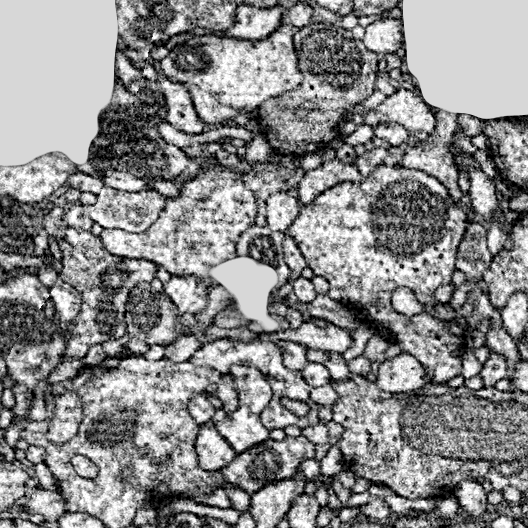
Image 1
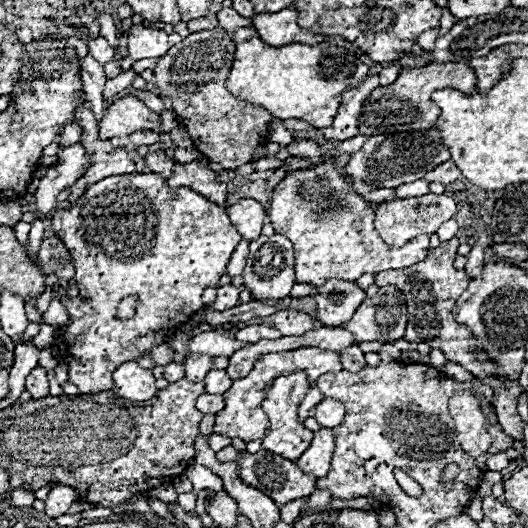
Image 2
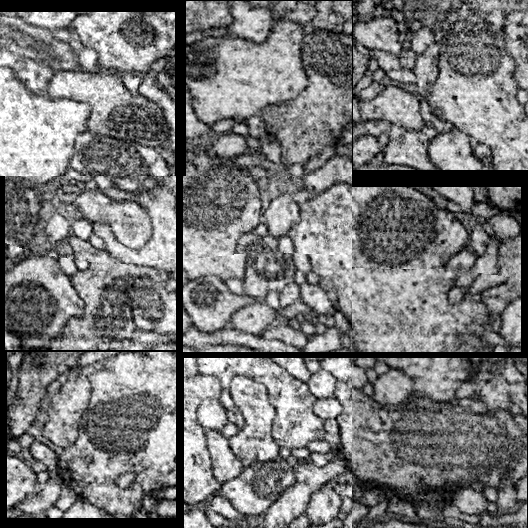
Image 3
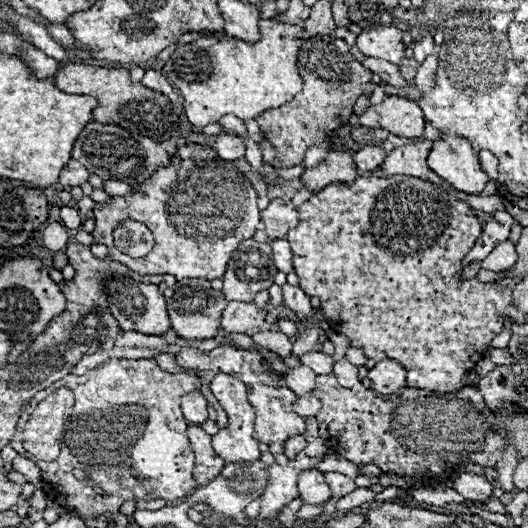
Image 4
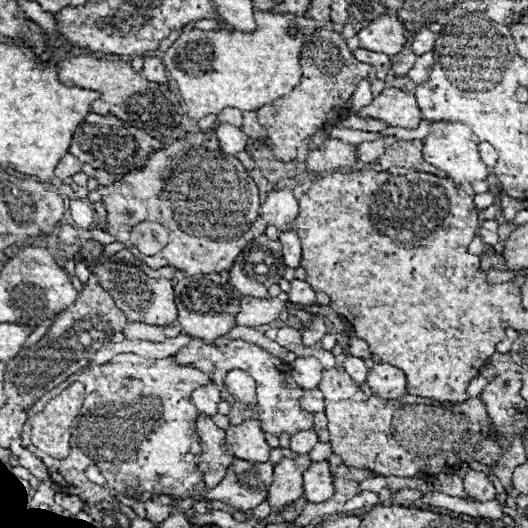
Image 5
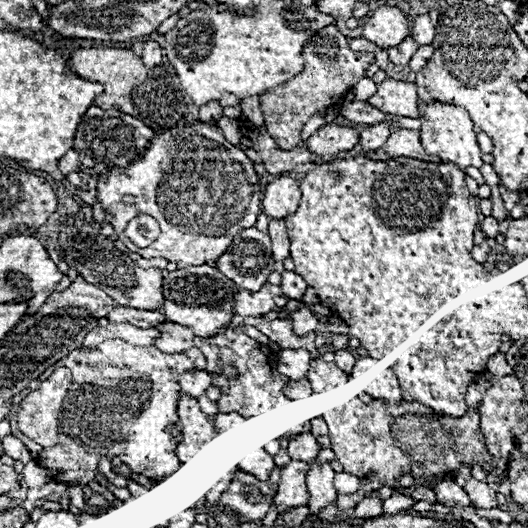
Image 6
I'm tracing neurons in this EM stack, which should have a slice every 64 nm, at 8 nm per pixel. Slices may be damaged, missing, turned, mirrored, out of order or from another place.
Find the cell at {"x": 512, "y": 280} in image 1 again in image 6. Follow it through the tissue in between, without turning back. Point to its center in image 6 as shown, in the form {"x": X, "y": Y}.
{"x": 524, "y": 237}

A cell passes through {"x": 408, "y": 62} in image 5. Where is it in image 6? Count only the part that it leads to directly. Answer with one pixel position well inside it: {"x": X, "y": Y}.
{"x": 401, "y": 55}

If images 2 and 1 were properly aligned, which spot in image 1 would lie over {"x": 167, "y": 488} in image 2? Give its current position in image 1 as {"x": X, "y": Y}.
{"x": 364, "y": 479}

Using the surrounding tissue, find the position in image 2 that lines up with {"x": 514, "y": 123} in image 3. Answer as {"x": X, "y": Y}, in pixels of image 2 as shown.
{"x": 7, "y": 130}

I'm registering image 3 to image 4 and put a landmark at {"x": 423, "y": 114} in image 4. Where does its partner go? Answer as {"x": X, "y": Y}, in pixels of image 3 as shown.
{"x": 421, "y": 103}

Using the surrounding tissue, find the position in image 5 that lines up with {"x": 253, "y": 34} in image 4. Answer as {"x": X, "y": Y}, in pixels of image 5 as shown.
{"x": 251, "y": 29}

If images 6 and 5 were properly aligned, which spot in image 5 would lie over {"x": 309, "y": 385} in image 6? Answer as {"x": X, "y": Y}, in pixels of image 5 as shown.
{"x": 319, "y": 392}

